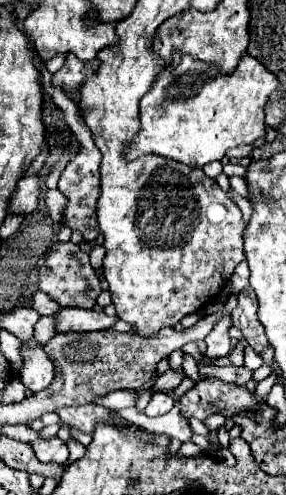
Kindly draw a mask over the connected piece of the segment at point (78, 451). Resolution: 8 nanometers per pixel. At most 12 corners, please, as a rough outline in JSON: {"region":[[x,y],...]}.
{"region":[[72,437],[67,445],[70,450],[67,464],[75,462],[86,448]]}

